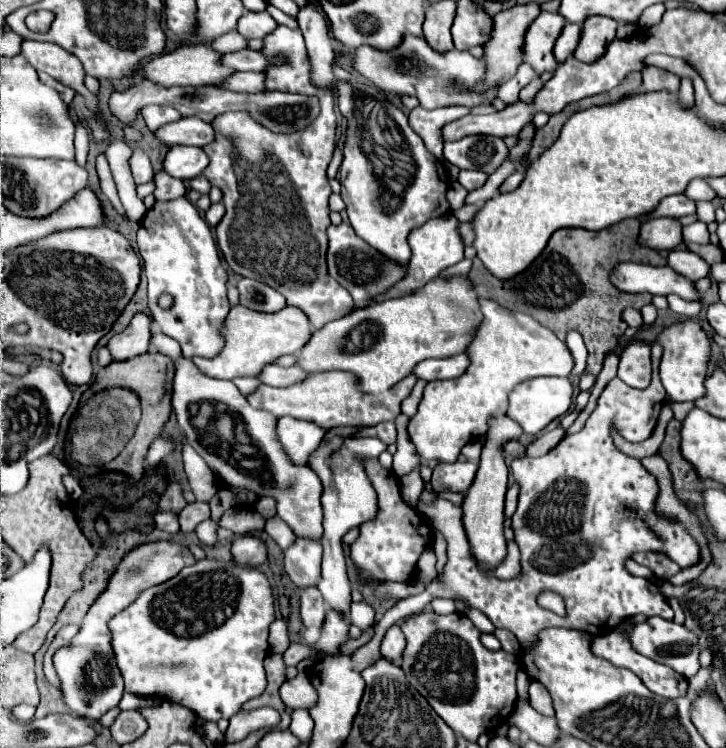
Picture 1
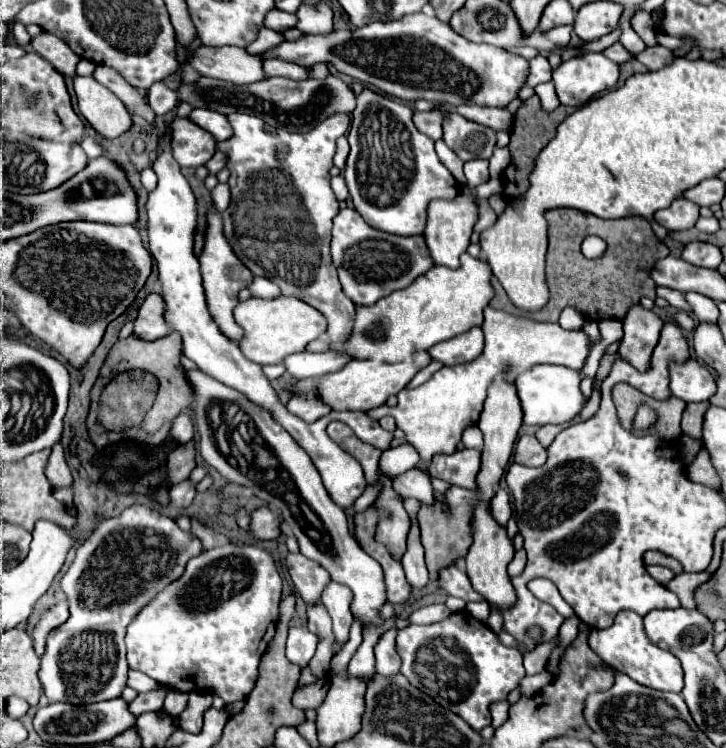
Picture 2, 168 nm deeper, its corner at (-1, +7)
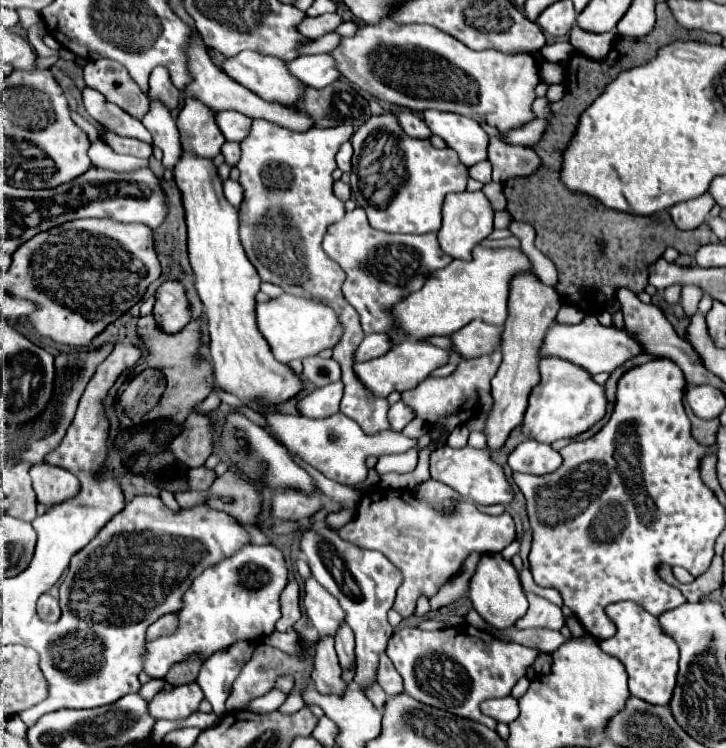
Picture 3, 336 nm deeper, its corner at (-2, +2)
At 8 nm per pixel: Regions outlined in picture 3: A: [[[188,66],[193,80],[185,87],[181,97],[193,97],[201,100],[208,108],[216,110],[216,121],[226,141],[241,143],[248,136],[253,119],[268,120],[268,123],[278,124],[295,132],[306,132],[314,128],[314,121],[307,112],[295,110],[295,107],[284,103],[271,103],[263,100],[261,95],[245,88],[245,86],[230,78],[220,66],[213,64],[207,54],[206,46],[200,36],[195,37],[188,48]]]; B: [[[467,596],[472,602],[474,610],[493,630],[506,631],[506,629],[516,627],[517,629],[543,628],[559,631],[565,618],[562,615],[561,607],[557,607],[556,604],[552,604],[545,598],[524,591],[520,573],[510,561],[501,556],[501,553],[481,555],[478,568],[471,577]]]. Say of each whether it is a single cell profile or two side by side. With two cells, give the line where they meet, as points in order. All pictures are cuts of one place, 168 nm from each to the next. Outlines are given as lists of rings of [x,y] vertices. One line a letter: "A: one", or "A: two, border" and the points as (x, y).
A: two, border (216, 113), (226, 109), (235, 109), (252, 119)
B: two, border (526, 593), (525, 597), (528, 607), (526, 612), (514, 624), (515, 626)

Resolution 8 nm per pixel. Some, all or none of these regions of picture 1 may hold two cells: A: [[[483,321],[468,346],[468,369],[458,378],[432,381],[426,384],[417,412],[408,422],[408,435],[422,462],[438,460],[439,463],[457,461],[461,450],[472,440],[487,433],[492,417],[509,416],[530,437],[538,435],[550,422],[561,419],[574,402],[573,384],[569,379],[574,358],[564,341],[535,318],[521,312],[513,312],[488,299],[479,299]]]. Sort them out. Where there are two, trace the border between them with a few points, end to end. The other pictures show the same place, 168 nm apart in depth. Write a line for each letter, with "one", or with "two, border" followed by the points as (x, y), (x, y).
A: two, border (568, 377), (538, 376), (521, 381), (509, 393), (506, 414)

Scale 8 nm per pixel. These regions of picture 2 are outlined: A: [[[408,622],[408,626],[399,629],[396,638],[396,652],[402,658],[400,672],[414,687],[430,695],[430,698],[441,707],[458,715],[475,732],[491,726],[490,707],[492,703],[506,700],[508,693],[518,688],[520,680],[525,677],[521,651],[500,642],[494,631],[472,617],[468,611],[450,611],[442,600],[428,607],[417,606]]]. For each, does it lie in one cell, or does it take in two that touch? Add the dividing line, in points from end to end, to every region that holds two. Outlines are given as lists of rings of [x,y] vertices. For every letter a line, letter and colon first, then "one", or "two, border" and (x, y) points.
A: two, border (452, 613), (446, 618), (430, 624), (409, 624)

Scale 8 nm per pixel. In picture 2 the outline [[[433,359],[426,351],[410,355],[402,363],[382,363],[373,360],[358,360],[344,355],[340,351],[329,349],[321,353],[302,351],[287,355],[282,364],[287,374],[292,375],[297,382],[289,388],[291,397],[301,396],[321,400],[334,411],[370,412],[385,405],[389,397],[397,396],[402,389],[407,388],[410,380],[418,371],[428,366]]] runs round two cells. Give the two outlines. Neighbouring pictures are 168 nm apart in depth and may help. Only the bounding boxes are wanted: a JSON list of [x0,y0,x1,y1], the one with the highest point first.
[[282,348,351,380],[289,351,433,412]]

